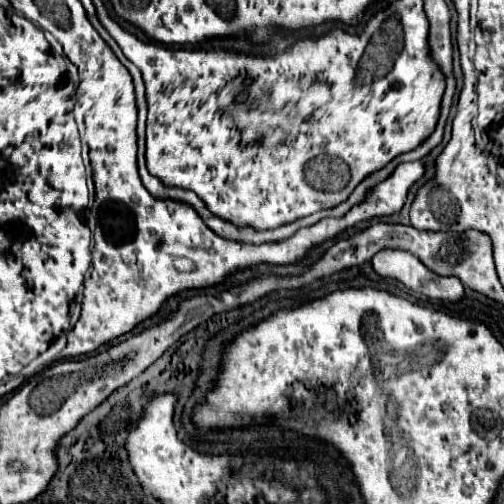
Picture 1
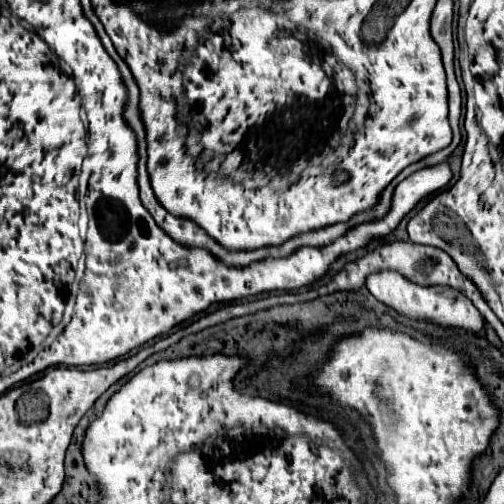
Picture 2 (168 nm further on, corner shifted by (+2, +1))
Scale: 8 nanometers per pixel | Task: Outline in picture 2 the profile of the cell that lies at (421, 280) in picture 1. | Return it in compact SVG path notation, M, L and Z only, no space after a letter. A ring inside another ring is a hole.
M379 271L379 273L371 273L367 277L367 289L385 305L397 309L401 315L409 315L409 317L419 317L419 319L429 319L433 323L441 323L447 327L463 327L469 329L473 333L481 333L483 331L483 317L481 313L475 309L475 305L457 289L451 289L447 285L415 285L411 281L407 281L403 275L395 273L395 271Z

